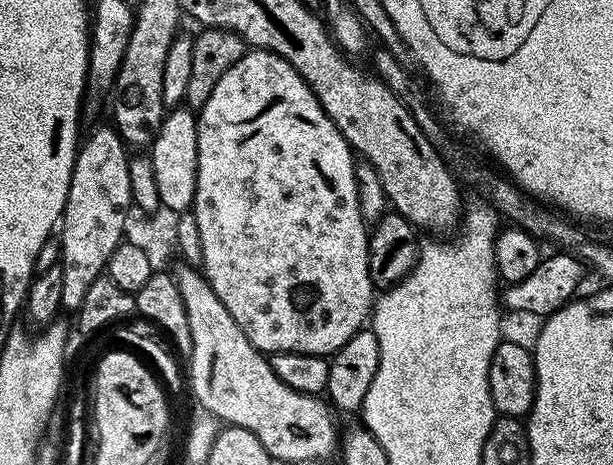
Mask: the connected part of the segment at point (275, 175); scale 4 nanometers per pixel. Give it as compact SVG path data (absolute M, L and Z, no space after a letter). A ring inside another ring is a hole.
M255 49L245 53L238 62L234 65L230 65L230 69L226 69L226 73L222 73L222 77L218 77L218 86L214 88L214 93L210 93L206 105L199 108L196 128L198 129L198 173L196 174L194 214L198 221L198 233L202 236L202 257L204 258L202 274L204 278L210 281L214 293L218 293L218 301L222 301L222 305L226 305L226 310L230 312L230 317L234 317L234 321L238 321L238 329L242 329L242 333L246 333L246 337L259 351L265 353L289 351L290 353L323 355L325 357L335 355L338 349L342 349L342 345L346 345L346 341L350 341L350 337L354 337L354 333L361 331L365 324L369 322L374 306L374 288L370 281L370 269L368 268L368 237L370 231L364 222L362 213L358 209L358 189L354 181L356 163L354 162L354 152L352 148L349 147L347 141L342 137L342 133L334 125L334 121L330 121L330 117L322 109L322 105L317 101L314 97L314 93L306 85L306 81L302 81L302 77L299 73L282 57L278 57L269 51L257 51Z

